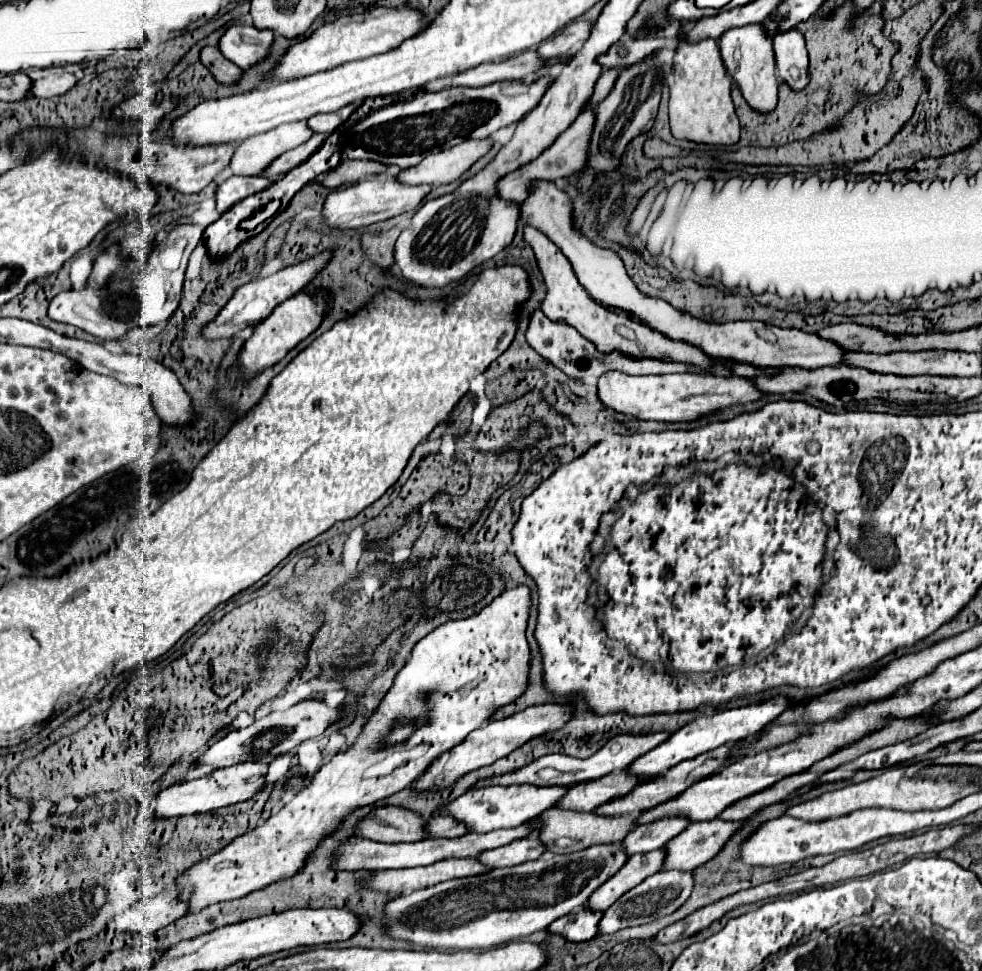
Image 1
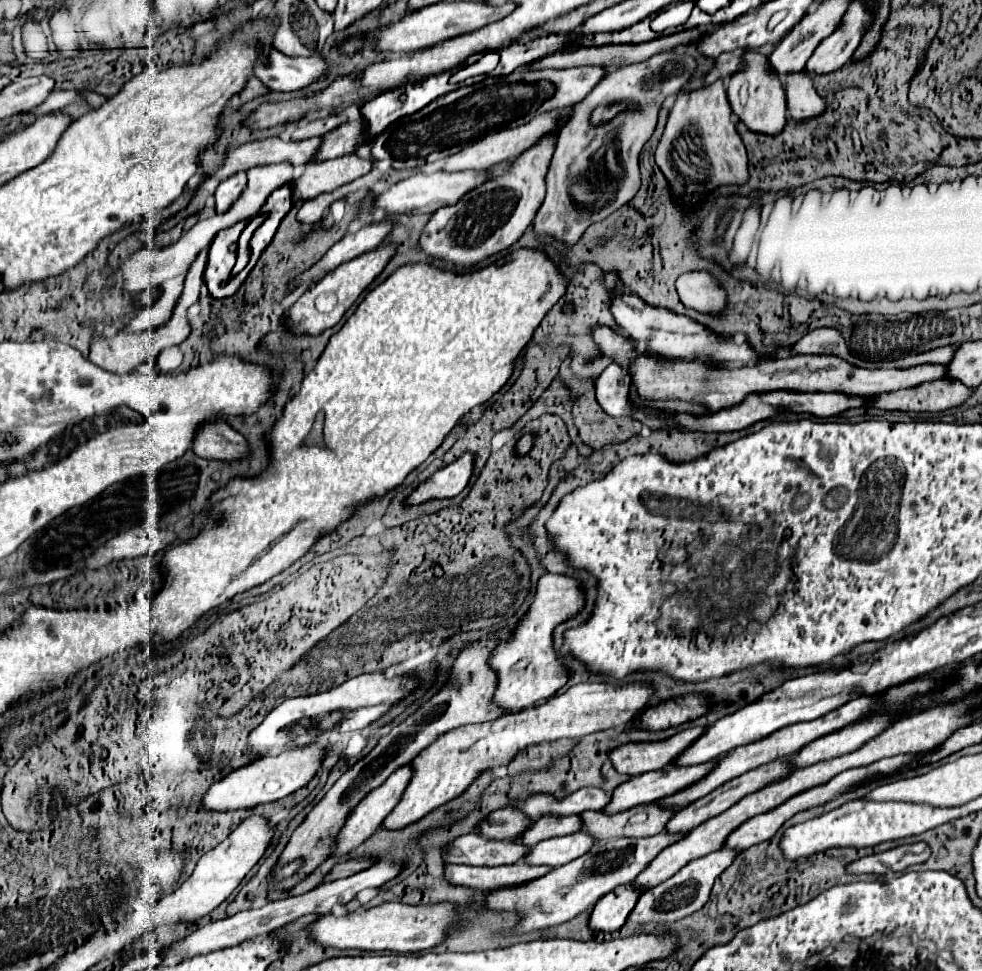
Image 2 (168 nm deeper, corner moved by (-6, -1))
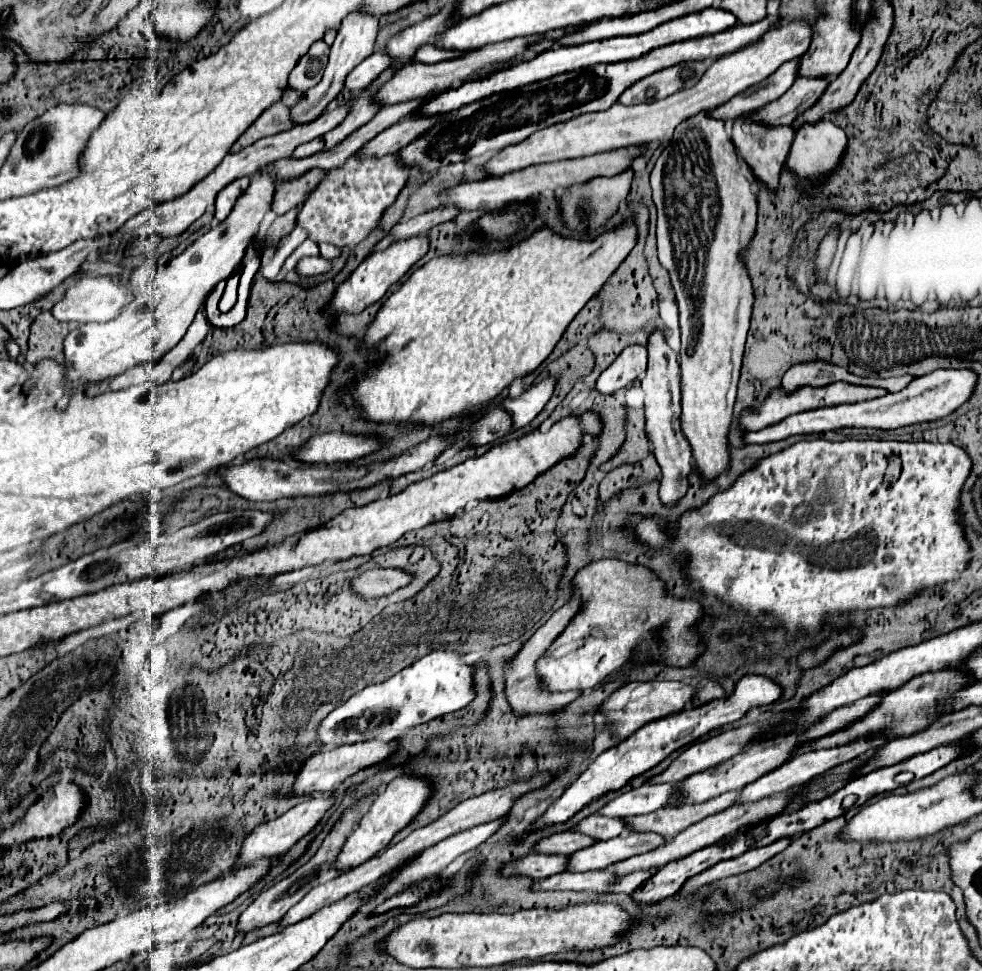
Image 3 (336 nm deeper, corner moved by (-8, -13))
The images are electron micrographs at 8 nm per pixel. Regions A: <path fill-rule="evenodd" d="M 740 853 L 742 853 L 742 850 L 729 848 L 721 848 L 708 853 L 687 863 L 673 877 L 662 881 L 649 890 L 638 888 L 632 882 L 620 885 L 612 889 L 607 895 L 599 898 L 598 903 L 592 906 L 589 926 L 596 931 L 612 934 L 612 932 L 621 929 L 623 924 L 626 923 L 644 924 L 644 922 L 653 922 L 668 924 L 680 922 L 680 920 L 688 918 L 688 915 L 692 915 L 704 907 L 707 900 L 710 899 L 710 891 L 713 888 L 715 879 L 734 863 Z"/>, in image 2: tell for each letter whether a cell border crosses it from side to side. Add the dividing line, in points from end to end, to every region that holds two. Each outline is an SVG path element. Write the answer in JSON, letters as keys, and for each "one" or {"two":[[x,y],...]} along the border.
{"A":{"two":[[645,890],[638,897],[626,918],[626,922]]}}

